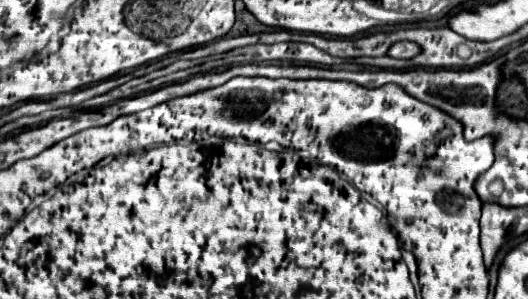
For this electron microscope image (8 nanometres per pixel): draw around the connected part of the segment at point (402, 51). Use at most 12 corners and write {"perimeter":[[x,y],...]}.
{"perimeter":[[396,42],[388,50],[392,58],[412,58],[420,46],[412,42]]}

